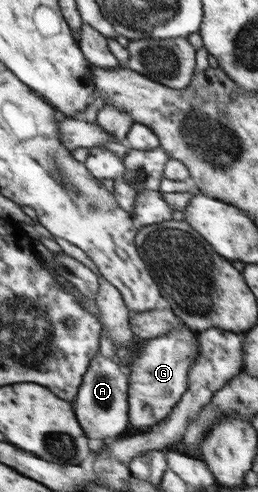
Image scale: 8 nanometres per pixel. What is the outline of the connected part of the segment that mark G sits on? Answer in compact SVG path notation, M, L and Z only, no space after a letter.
M183 325L179 331L171 331L167 335L159 335L153 339L147 339L139 351L137 357L133 357L129 365L129 419L133 429L147 432L157 423L164 421L176 408L191 385L189 368L193 360L199 356L199 337L197 332Z

